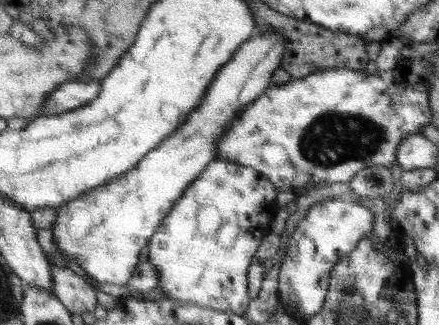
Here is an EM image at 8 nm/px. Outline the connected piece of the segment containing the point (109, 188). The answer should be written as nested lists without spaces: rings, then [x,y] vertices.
[[[255,32],[241,44],[231,60],[216,73],[204,100],[183,125],[161,142],[134,169],[108,185],[91,190],[75,201],[57,207],[53,242],[97,281],[127,285],[132,280],[139,252],[160,229],[176,201],[218,158],[219,138],[257,97],[272,87],[273,72],[285,52],[280,32]]]

